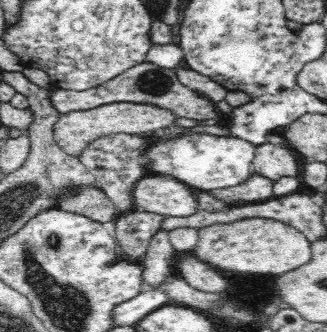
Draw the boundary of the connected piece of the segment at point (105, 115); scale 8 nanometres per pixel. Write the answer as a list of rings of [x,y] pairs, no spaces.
[[[112,102],[91,110],[60,113],[59,120],[55,122],[54,126],[54,139],[57,146],[64,150],[67,155],[78,158],[81,156],[81,151],[84,151],[84,148],[96,138],[117,133],[128,135],[147,134],[173,125],[176,118],[171,110],[157,106],[134,102]]]

